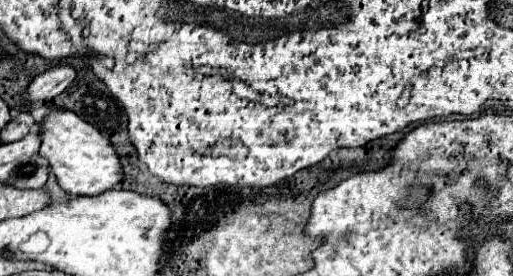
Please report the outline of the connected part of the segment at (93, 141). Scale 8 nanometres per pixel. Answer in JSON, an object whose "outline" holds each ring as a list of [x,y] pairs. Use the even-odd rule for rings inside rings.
{"outline":[[[49,106],[39,128],[41,148],[39,154],[49,160],[51,172],[55,174],[59,186],[71,196],[97,196],[123,180],[119,158],[111,142],[89,122],[81,120],[75,112]]]}

